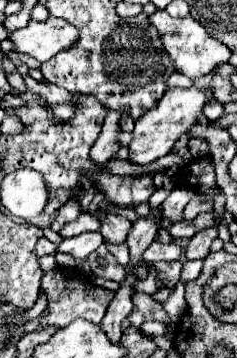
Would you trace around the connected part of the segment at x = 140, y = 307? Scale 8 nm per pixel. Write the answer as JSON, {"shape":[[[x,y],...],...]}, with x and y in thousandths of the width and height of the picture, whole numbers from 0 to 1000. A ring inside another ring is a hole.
{"shape":[[[570,821],[570,827],[561,827],[561,844],[570,844],[570,860],[561,860],[561,872],[544,877],[553,911],[595,916],[595,905],[603,905],[612,888],[671,894],[671,899],[713,905],[713,911],[738,911],[738,905],[747,905],[747,899],[696,872],[688,849],[679,849],[671,838],[654,838],[637,821]]]}

